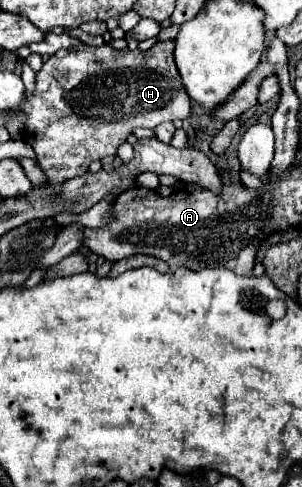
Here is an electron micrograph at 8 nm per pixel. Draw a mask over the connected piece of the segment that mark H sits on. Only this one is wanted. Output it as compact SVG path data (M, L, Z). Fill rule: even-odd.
M157 41L149 51L117 51L109 45L81 45L75 49L61 49L43 63L35 79L35 89L21 99L17 109L25 113L25 141L35 149L39 167L47 175L47 185L59 185L67 179L81 177L93 161L117 155L117 147L127 141L135 127L157 127L163 121L189 117L191 101L177 75L173 49L175 41Z

